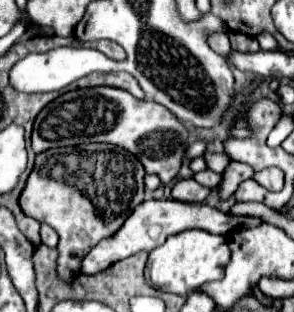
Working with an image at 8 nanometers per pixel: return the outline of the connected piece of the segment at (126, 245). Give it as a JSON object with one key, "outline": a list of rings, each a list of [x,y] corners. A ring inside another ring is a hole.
{"outline":[[[148,198],[136,210],[126,218],[124,226],[118,230],[116,236],[100,242],[84,260],[82,260],[82,274],[96,274],[106,268],[106,256],[110,262],[124,260],[128,256],[134,256],[138,252],[152,252],[156,246],[160,246],[170,234],[178,234],[190,228],[200,228],[212,234],[228,234],[232,228],[238,226],[258,226],[262,220],[258,218],[234,218],[228,212],[220,212],[208,204],[186,204],[178,200],[154,200]]]}

